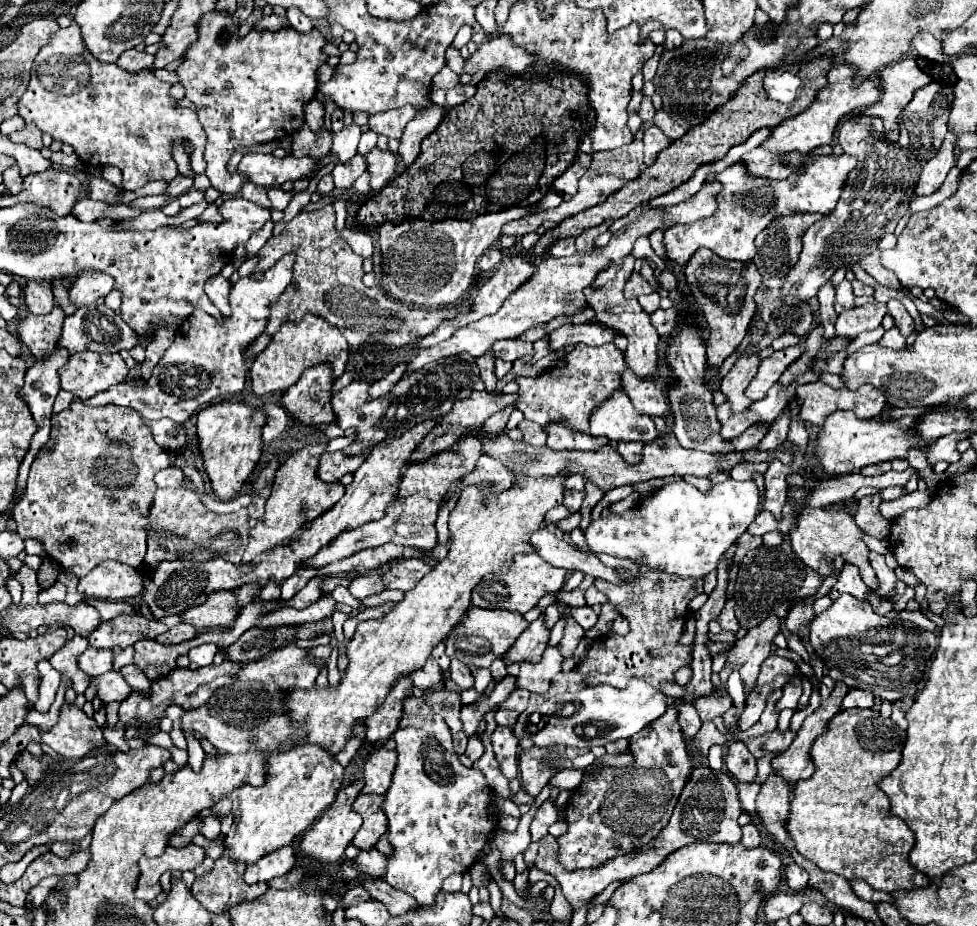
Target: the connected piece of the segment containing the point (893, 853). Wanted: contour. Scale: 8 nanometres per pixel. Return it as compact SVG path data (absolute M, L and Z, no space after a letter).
M871 708L841 710L839 714L835 714L835 718L829 720L827 732L813 742L811 760L815 764L815 772L811 778L799 780L791 790L791 812L787 816L785 830L795 842L795 848L805 858L813 860L821 870L835 872L847 880L865 880L871 888L885 892L921 888L929 884L927 874L919 872L909 862L909 850L913 848L911 830L901 818L889 816L887 822L889 800L877 786L879 778L895 770L895 766L899 764L903 742L905 732L891 718L883 718L877 710Z

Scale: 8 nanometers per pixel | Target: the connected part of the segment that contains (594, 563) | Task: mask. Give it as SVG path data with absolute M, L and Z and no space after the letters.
M545 528L537 530L531 538L533 550L549 564L561 566L565 570L581 570L585 574L591 574L595 578L603 578L611 584L619 584L621 578L613 568L607 568L595 554L587 554L577 550L573 544L555 538Z

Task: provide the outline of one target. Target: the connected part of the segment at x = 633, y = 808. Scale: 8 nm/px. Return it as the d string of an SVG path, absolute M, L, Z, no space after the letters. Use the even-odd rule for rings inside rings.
M669 706L667 712L651 724L651 730L635 734L629 744L635 754L633 766L605 768L595 776L585 776L567 802L569 830L559 836L557 842L559 846L567 846L565 858L563 848L559 850L559 860L569 870L591 868L609 856L625 854L627 850L635 850L635 846L643 846L643 842L655 838L671 818L675 802L683 790L683 782L693 768L683 746L677 710ZM603 814L611 814L611 826L605 822ZM603 832L609 832L609 838Z

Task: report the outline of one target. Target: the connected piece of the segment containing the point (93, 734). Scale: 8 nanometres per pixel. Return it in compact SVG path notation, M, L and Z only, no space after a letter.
M63 702L59 722L49 730L39 730L41 740L65 760L79 760L93 748L103 748L103 730L75 704Z

